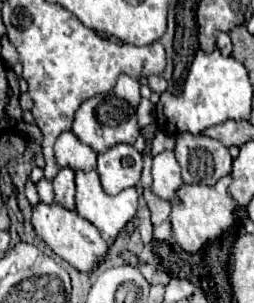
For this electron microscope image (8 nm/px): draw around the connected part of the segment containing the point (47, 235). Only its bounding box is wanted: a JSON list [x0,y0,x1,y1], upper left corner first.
[32,202,108,272]

